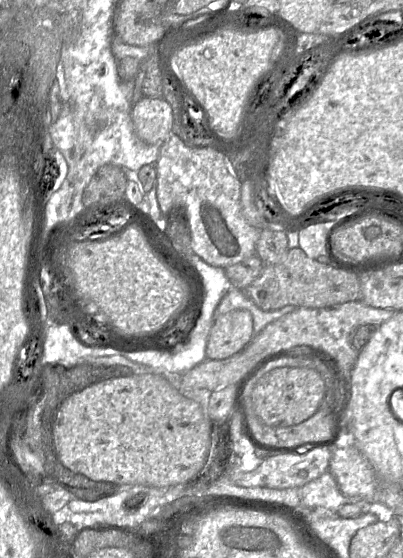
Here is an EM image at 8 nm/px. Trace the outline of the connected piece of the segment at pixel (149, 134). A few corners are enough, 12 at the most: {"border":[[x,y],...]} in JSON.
{"border":[[142,97],[131,117],[137,136],[161,146],[172,133],[164,98]]}

